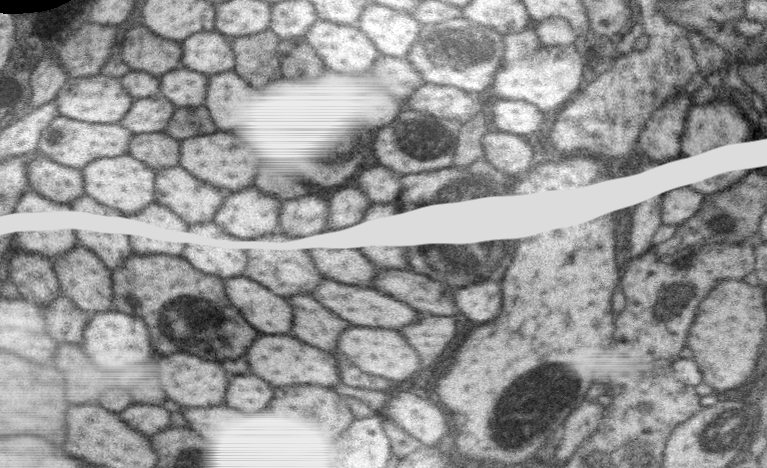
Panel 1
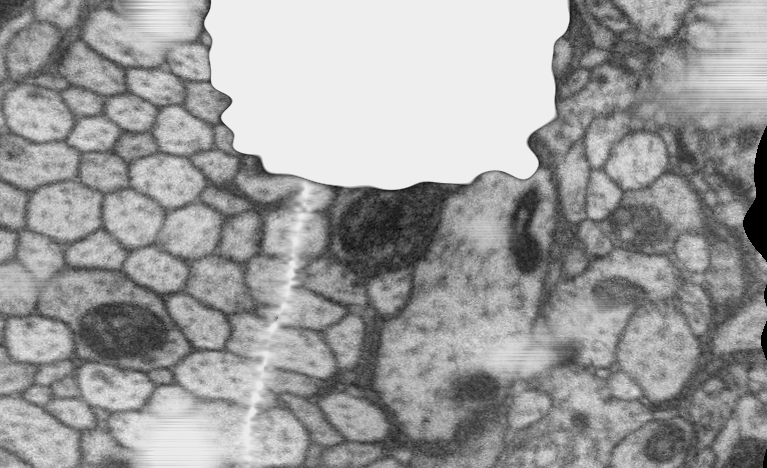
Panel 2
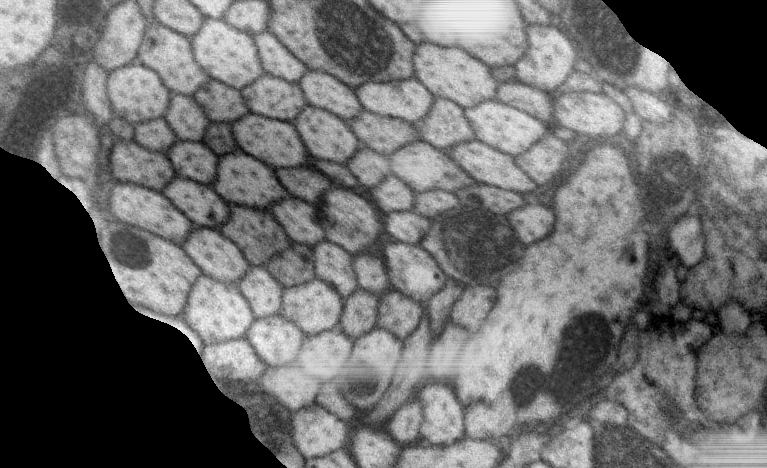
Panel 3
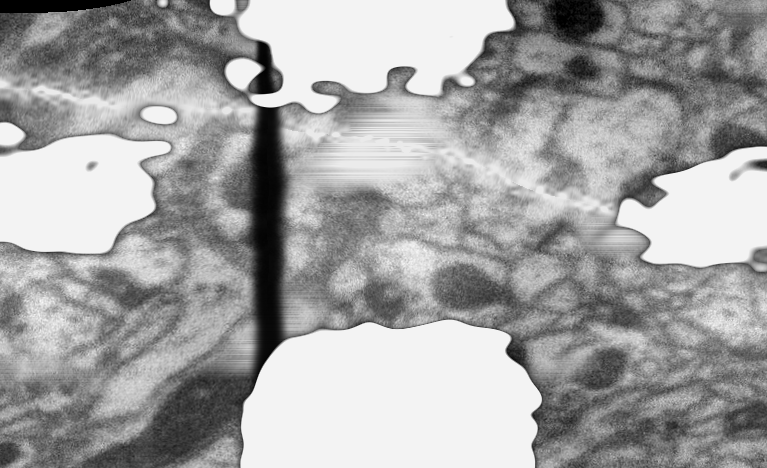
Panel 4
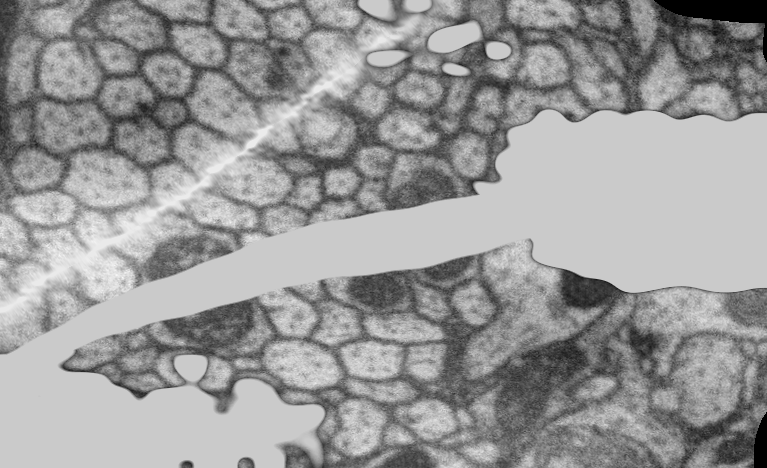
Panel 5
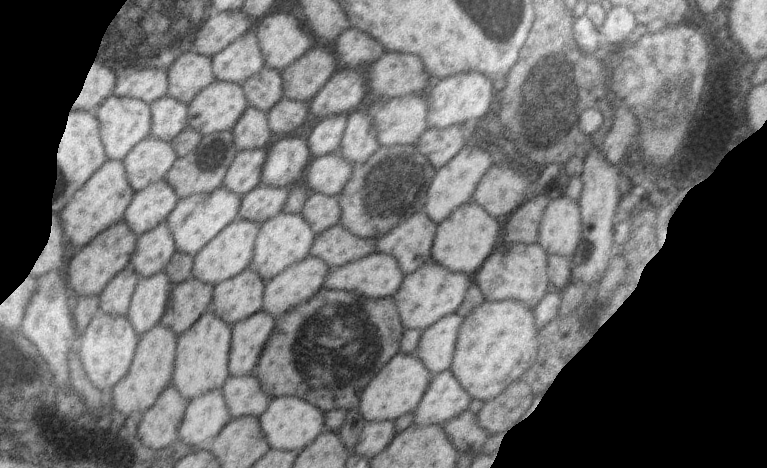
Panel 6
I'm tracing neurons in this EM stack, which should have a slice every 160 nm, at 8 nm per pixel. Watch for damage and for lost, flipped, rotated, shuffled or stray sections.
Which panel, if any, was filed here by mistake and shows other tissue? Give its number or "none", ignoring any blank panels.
4

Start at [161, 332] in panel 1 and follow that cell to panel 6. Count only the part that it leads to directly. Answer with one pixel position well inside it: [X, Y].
[367, 331]

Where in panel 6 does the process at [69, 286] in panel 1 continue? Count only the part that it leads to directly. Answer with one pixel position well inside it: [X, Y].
[240, 444]

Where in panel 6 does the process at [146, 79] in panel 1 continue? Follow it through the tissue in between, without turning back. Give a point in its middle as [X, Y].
[116, 298]

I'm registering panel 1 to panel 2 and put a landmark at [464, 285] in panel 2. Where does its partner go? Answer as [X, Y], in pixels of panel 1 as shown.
[555, 298]

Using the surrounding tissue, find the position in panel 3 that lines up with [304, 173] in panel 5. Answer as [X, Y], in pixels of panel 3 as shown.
[364, 182]

